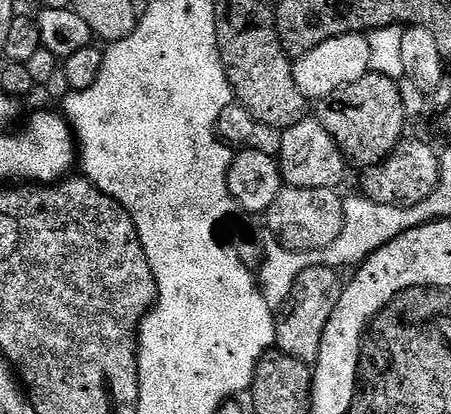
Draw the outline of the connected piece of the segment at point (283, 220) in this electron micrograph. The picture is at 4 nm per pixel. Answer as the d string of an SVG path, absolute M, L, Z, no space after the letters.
M285 187L270 203L266 228L277 237L282 247L292 252L314 252L334 243L344 222L344 197L336 189L293 189Z

